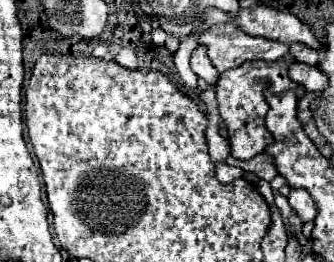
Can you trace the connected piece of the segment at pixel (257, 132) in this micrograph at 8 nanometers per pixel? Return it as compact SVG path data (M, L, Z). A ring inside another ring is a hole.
M287 55L279 61L245 61L243 65L229 69L219 75L219 81L215 83L215 97L217 97L217 109L221 119L227 125L229 133L229 147L231 155L235 159L251 159L257 153L261 153L269 143L273 143L271 133L265 129L265 113L269 109L265 101L265 89L269 87L273 93L283 93L293 89L297 97L305 93L305 89L297 83L293 83L287 77L287 67L293 63L293 57Z

